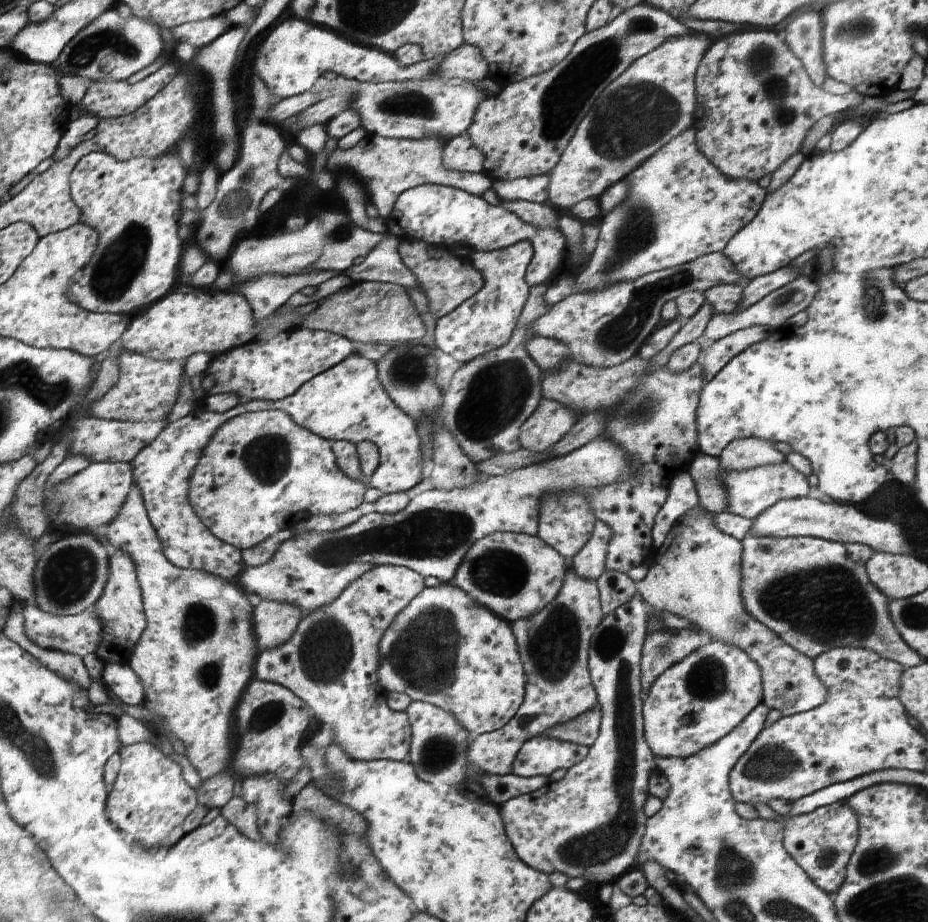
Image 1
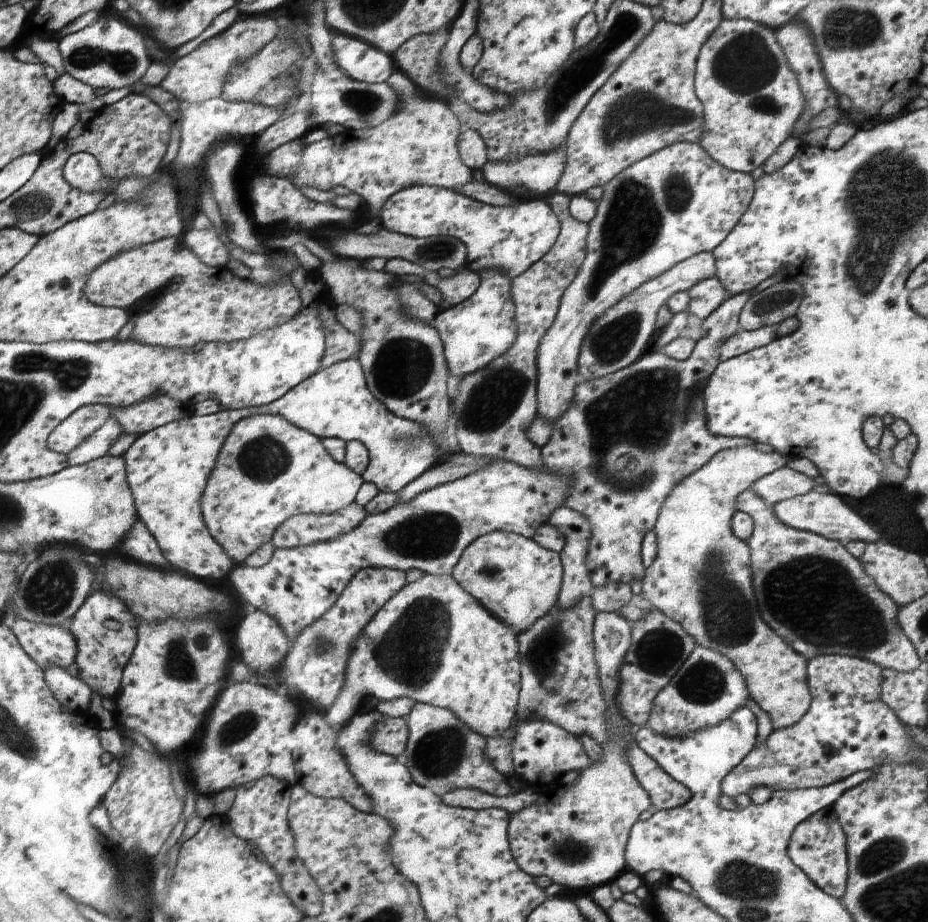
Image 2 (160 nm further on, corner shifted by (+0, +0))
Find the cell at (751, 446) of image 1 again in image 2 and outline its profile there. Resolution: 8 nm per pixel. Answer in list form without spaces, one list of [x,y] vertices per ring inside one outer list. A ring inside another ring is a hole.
[[[756,444],[742,445],[733,449],[724,449],[720,453],[717,453],[704,467],[698,469],[696,472],[689,474],[684,478],[674,490],[669,494],[668,500],[664,502],[660,516],[657,518],[656,528],[653,531],[657,536],[657,553],[654,562],[646,569],[645,577],[643,578],[641,596],[648,600],[650,604],[665,615],[669,615],[671,619],[674,619],[677,623],[681,623],[685,630],[694,638],[697,645],[701,647],[709,648],[710,650],[718,651],[726,658],[730,659],[730,662],[737,666],[737,669],[742,673],[746,681],[746,686],[749,692],[749,696],[754,699],[760,708],[771,716],[773,731],[777,731],[786,727],[794,726],[805,714],[808,712],[812,695],[810,694],[806,675],[807,675],[807,658],[798,654],[791,646],[788,646],[782,640],[778,634],[774,632],[759,614],[758,603],[756,602],[755,592],[753,589],[752,573],[749,567],[750,551],[747,542],[740,540],[732,530],[731,522],[734,514],[736,514],[736,499],[739,494],[742,494],[748,489],[753,482],[756,482],[760,477],[766,476],[779,468],[786,466],[787,461],[790,459],[786,455],[780,454],[778,451],[772,453],[764,453],[757,450]]]

